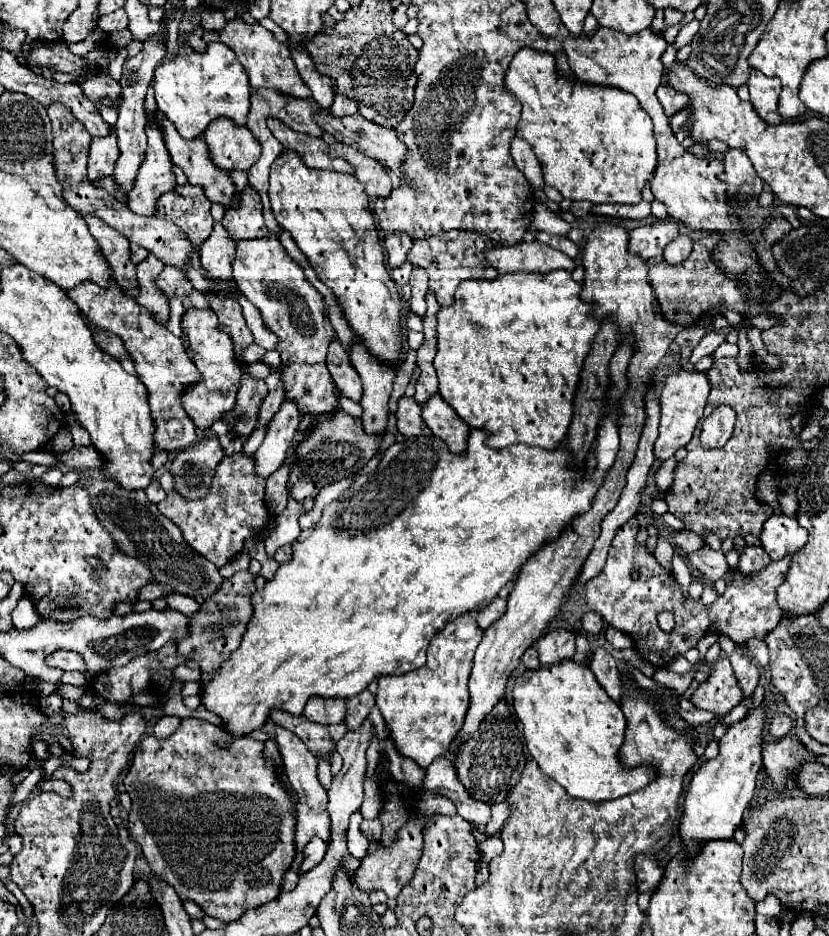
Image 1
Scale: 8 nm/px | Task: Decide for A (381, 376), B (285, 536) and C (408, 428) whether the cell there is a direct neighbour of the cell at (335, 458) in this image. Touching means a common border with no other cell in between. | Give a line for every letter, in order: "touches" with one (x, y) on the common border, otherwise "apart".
A: touches (365, 432)
B: touches (294, 500)
C: apart

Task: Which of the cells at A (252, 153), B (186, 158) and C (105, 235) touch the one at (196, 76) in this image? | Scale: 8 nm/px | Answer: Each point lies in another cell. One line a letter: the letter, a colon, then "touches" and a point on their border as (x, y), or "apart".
A: touches (223, 119)
B: touches (176, 130)
C: apart

